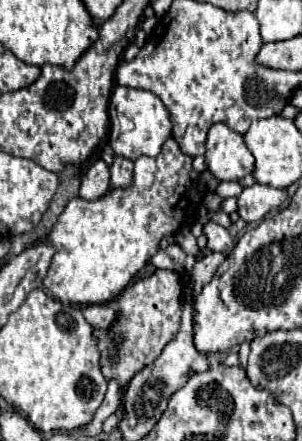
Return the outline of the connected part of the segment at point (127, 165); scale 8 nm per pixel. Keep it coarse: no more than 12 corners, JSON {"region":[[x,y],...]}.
{"region":[[115,157],[111,189],[131,187],[133,161]]}

